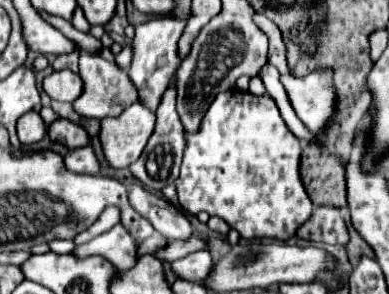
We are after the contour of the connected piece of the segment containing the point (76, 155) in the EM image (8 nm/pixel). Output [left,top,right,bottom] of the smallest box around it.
[65,146,99,174]

